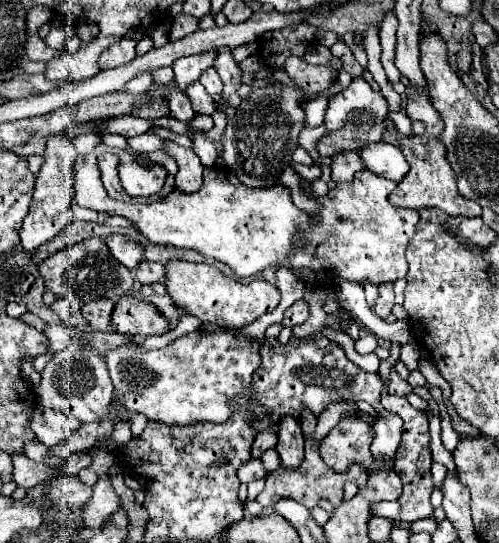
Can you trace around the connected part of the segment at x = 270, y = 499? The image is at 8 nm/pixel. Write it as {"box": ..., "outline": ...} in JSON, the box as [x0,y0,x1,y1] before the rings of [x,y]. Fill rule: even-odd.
{"box":[256,442,366,510],"outline":[[[306,442],[306,458],[304,458],[304,462],[302,462],[302,466],[298,468],[298,470],[284,470],[284,468],[278,468],[278,470],[274,470],[272,474],[268,474],[268,478],[266,478],[266,488],[258,494],[258,498],[256,498],[256,502],[264,508],[264,510],[274,510],[272,506],[278,502],[278,500],[282,500],[282,498],[292,498],[292,500],[296,500],[296,502],[300,502],[300,504],[304,504],[306,508],[314,508],[322,498],[326,498],[326,500],[330,500],[334,506],[338,506],[340,504],[340,500],[344,500],[342,498],[342,486],[344,486],[344,482],[346,480],[352,480],[352,482],[356,482],[358,486],[364,486],[364,482],[366,482],[366,472],[364,472],[364,468],[360,466],[360,464],[354,464],[348,472],[342,472],[342,474],[336,474],[334,470],[330,470],[324,462],[322,462],[322,458],[320,458],[320,454],[318,454],[318,444],[316,442]]]}

